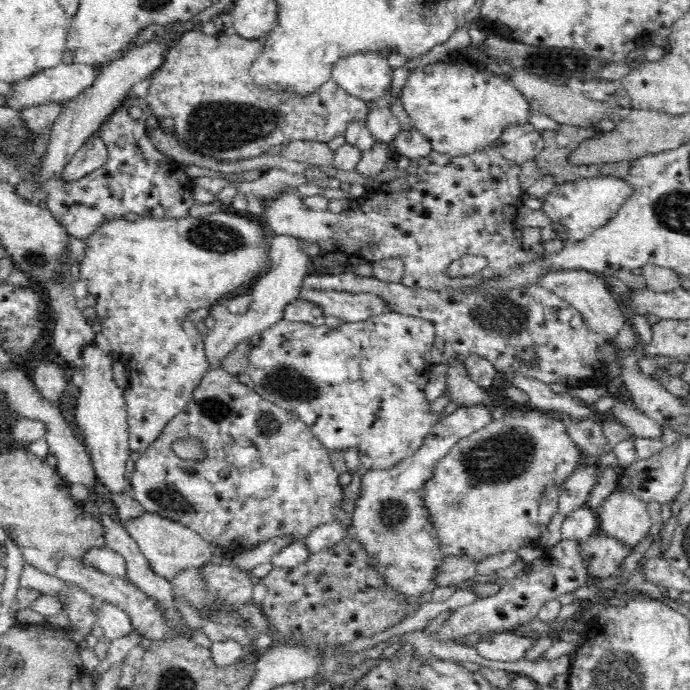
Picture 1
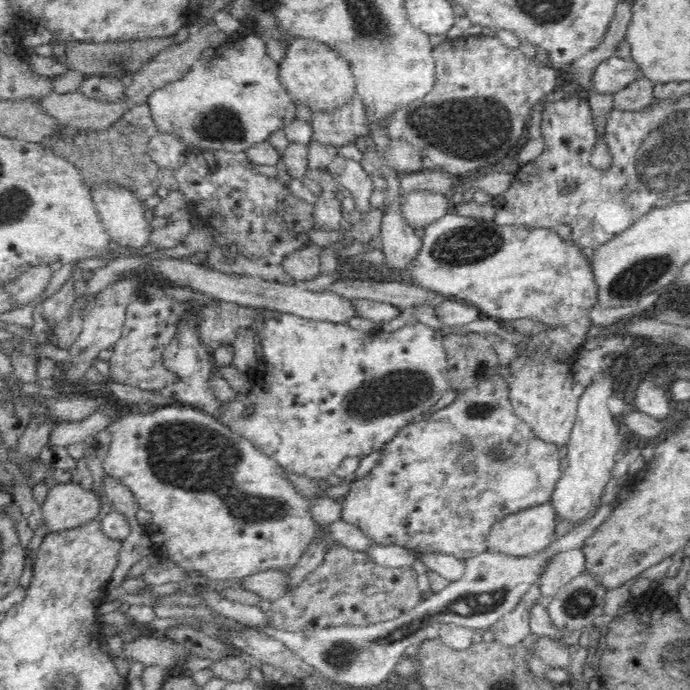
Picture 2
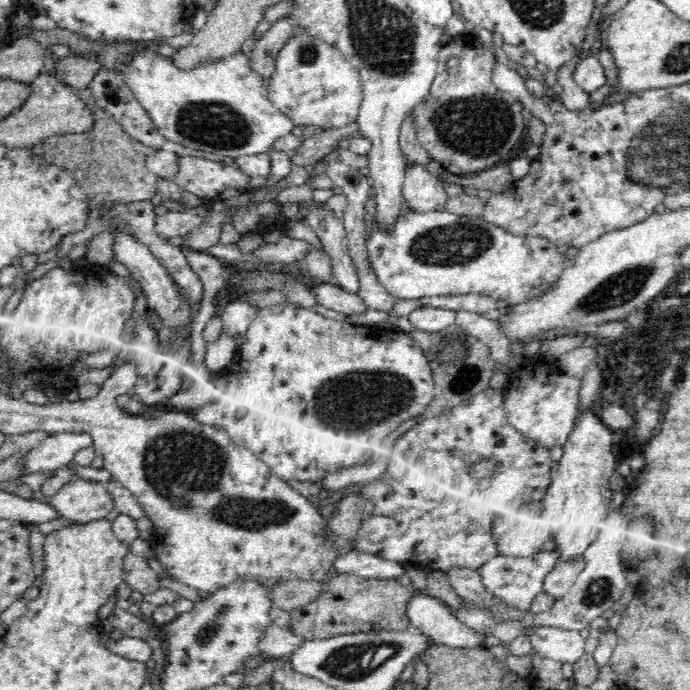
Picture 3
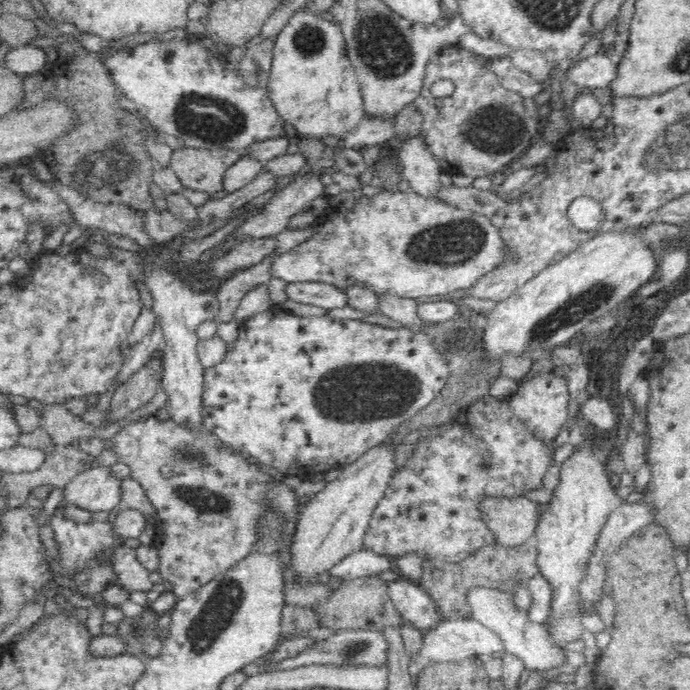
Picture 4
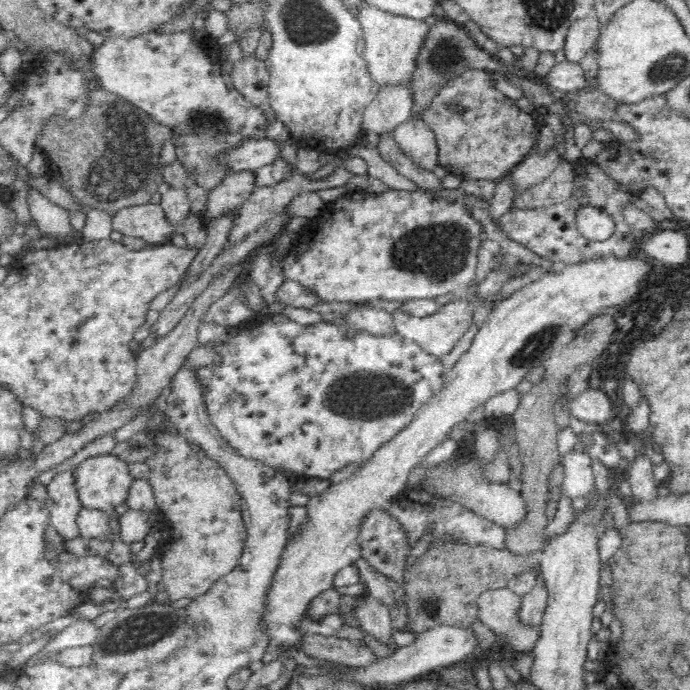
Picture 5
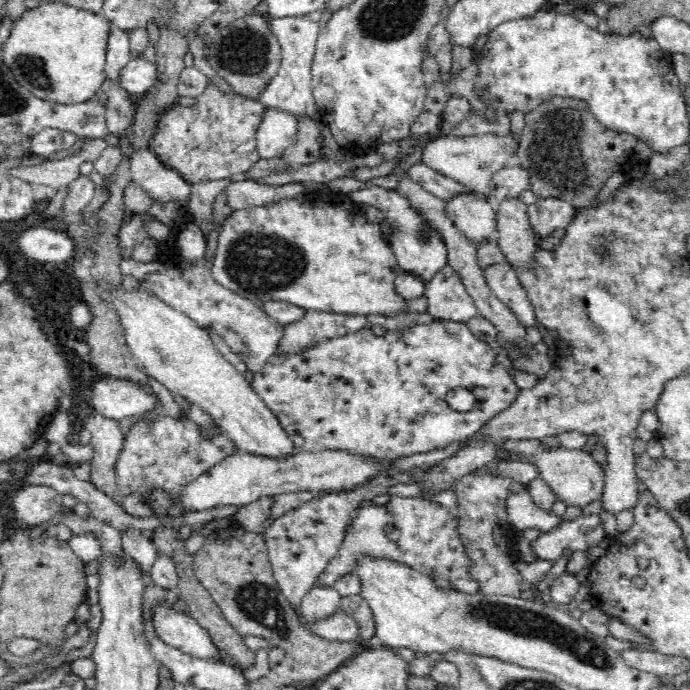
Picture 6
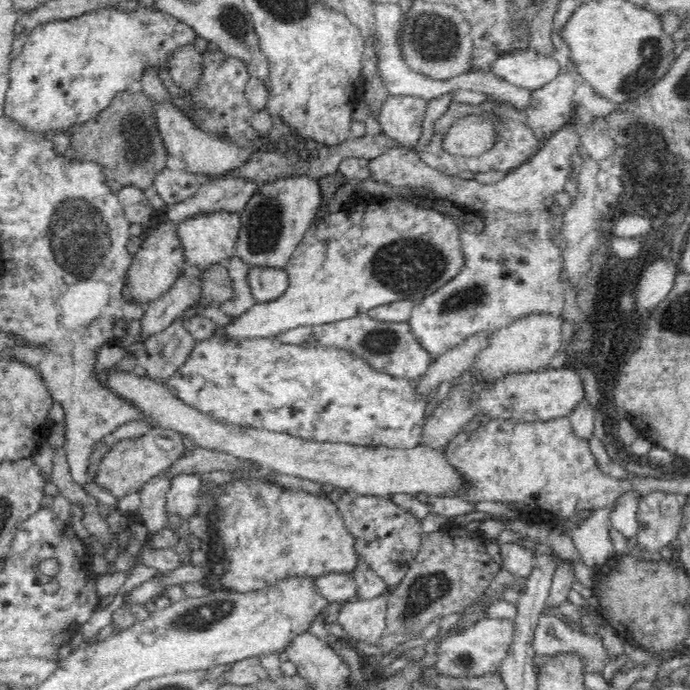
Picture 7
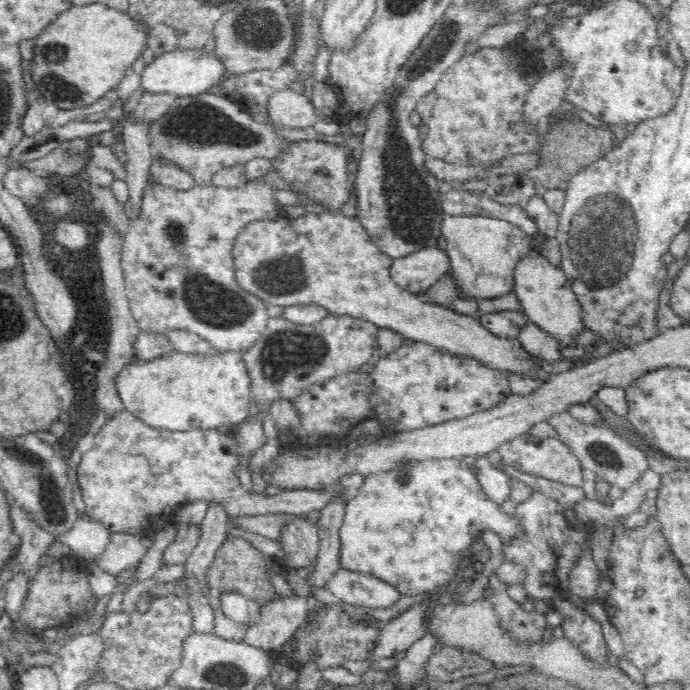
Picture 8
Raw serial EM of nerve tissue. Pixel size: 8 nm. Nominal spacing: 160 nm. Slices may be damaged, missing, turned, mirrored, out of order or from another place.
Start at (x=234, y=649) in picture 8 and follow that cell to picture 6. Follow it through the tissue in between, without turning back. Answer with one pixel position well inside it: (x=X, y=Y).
(x=177, y=630)

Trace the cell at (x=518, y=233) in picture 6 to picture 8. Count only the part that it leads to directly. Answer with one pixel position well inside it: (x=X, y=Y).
(x=544, y=294)

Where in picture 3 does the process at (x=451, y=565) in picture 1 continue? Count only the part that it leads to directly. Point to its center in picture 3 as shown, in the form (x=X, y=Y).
(x=291, y=594)

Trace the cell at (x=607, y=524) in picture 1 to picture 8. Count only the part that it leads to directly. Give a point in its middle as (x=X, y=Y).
(x=550, y=459)

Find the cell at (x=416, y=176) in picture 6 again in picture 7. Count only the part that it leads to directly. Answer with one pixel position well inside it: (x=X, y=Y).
(x=231, y=193)

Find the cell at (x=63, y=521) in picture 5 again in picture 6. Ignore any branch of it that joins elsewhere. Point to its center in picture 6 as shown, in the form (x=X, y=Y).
(x=611, y=366)

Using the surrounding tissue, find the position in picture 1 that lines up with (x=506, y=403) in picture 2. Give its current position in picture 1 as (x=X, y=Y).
(x=190, y=401)

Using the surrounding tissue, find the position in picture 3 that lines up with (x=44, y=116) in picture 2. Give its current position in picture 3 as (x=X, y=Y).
(x=41, y=112)

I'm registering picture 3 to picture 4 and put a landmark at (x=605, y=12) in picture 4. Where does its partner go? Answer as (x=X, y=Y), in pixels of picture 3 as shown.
(x=585, y=17)

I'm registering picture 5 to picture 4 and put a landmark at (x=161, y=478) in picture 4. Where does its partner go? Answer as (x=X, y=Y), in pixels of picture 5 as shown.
(x=158, y=479)

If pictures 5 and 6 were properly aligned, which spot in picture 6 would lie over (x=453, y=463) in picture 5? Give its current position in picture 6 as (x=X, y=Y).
(x=236, y=463)

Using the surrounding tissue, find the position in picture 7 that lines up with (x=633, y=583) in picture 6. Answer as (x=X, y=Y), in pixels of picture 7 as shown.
(x=56, y=584)

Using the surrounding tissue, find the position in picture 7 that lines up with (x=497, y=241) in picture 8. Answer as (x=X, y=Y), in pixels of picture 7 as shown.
(x=187, y=243)

